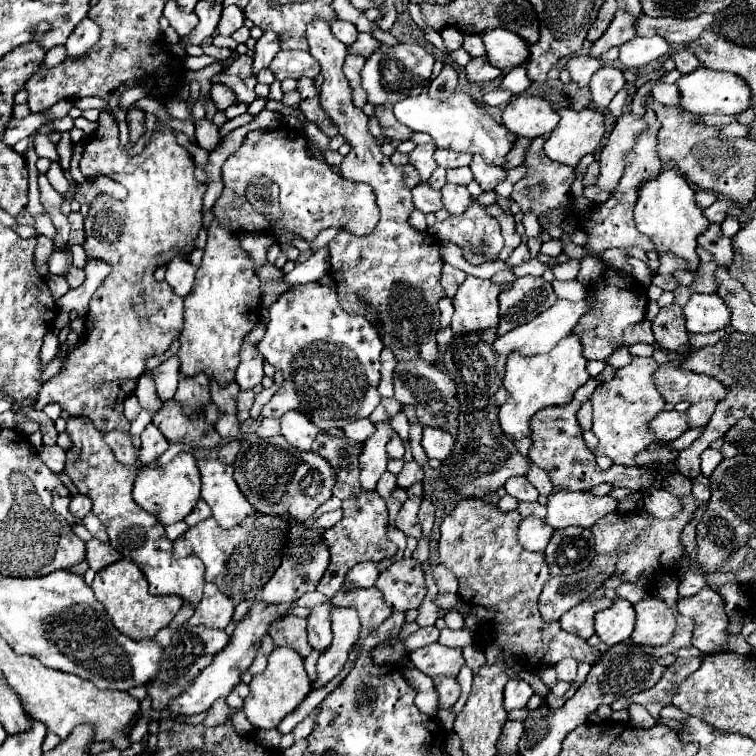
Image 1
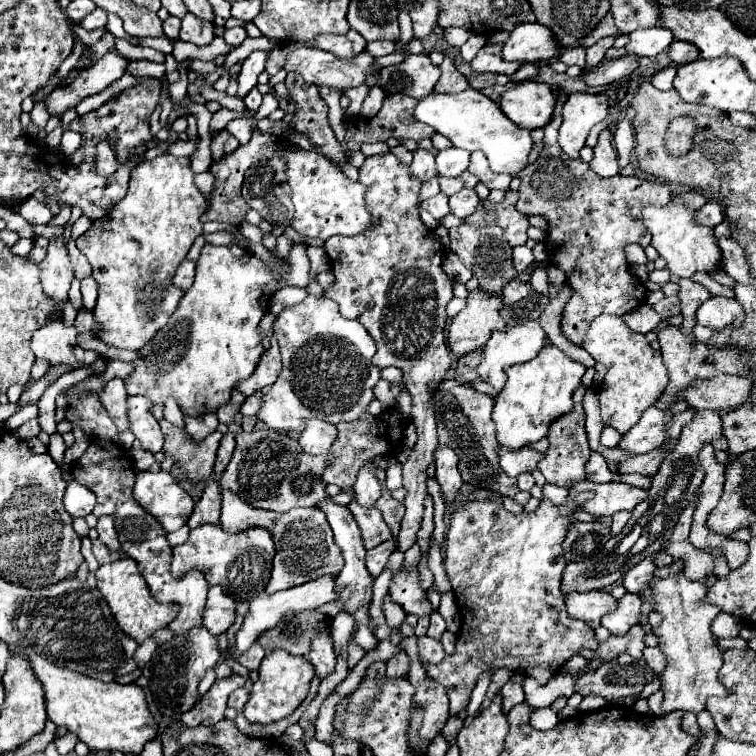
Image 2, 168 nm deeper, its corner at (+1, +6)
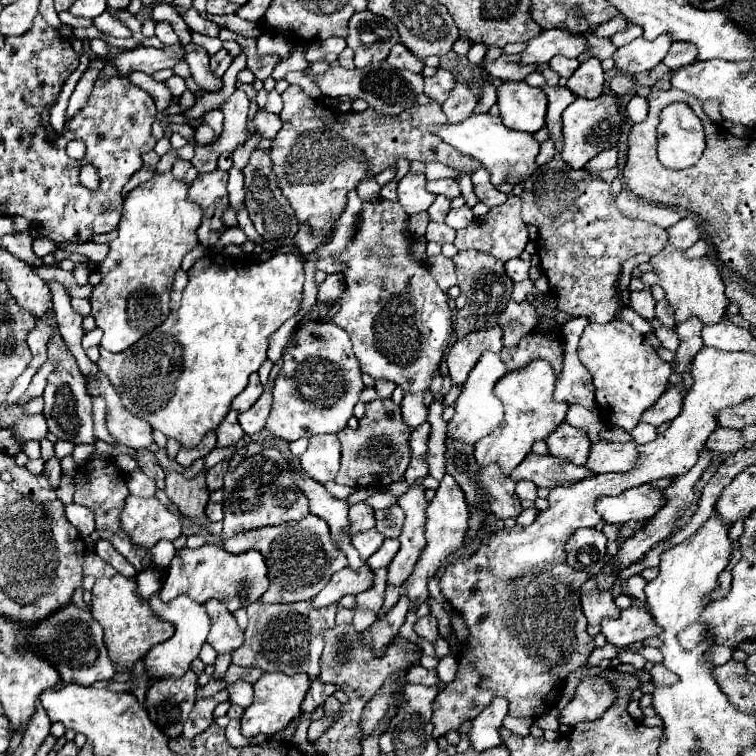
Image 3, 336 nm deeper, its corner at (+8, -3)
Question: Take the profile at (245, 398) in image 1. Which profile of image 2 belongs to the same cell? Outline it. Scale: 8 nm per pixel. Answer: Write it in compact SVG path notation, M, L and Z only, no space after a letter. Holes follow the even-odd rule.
M255 392L253 396L249 396L247 400L245 400L245 404L241 406L241 414L243 416L255 416L257 412L259 412L259 408L261 408L261 402L263 400L263 394L261 392Z

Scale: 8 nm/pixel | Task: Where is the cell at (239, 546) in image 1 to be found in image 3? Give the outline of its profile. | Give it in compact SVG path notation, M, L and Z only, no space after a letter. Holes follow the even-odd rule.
M202 545L198 549L184 547L174 555L166 571L164 585L160 589L160 597L168 601L174 599L176 595L188 595L198 603L218 599L226 605L230 613L234 613L236 609L248 607L250 603L258 601L266 589L268 589L266 563L260 551L244 551L234 555L216 545Z

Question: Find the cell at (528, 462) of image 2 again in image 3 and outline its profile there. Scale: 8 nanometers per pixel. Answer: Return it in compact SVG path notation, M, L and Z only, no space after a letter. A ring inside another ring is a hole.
M528 453L526 459L510 473L512 481L532 481L536 487L570 487L576 481L592 477L588 467L576 467L572 463L564 463L564 459L552 459L550 455L534 455Z

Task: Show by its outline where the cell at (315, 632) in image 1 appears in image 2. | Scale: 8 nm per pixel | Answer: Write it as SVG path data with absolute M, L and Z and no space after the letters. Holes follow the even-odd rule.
M321 632L313 638L313 650L309 654L311 664L315 666L315 672L319 678L329 676L335 670L335 654L333 654L333 640L329 634Z

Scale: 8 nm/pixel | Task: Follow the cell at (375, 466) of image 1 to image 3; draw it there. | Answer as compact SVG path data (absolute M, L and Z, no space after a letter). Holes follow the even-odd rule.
M360 501L350 507L348 519L350 519L350 535L364 531L364 529L372 529L374 527L374 509L370 505L366 505L364 501Z

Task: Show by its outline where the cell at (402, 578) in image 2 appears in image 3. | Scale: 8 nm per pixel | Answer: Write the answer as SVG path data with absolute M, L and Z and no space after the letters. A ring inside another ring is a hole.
M432 615L420 617L420 619L416 621L416 633L418 633L422 639L426 639L426 641L432 643L432 641L438 637L438 621L436 621L436 617L432 617Z

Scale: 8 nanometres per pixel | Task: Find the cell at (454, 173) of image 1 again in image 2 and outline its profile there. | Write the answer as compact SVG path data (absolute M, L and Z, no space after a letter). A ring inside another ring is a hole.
M439 178L439 184L441 184L441 192L445 196L453 196L455 192L459 192L463 188L463 180L461 178Z

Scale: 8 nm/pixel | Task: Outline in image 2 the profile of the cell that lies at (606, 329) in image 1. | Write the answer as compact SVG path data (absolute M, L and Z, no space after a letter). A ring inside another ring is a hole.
M559 88L555 92L559 102L555 106L553 120L545 126L545 148L533 164L525 166L519 172L521 188L517 210L533 210L531 214L545 216L549 222L549 262L565 272L567 282L573 290L573 296L569 298L563 310L561 328L563 334L579 346L593 318L597 318L599 314L627 314L641 306L641 298L647 298L647 290L641 280L637 280L629 272L629 264L625 260L625 246L648 246L651 243L652 235L643 226L641 210L651 202L665 206L671 200L671 186L665 182L661 184L641 180L637 176L601 178L583 160L567 158L567 154L563 154L561 146L557 144L557 132L563 122L561 108L565 104L567 94ZM583 258L593 258L595 268L579 270L579 260ZM619 274L627 276L619 278Z

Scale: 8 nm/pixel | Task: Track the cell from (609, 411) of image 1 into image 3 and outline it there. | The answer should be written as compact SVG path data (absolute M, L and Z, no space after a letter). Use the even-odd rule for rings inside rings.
M618 319L606 325L590 323L580 337L578 359L594 379L596 403L602 409L604 421L622 427L626 433L630 433L638 425L640 415L660 399L672 373L670 365L656 355L644 335L634 331L628 323L622 325Z

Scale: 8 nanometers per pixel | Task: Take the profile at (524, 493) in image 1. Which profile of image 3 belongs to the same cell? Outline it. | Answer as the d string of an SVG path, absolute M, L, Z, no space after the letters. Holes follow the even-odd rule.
M518 481L518 483L516 483L516 495L518 495L520 499L530 499L530 501L534 501L534 499L536 499L536 485L532 485L532 483L528 483L528 481Z

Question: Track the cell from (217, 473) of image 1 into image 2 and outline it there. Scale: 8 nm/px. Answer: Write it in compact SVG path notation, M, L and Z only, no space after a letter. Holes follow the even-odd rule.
M221 490L223 496L223 508L221 508L221 528L227 534L237 534L243 530L249 530L251 526L259 526L271 532L275 542L275 558L273 558L273 574L271 582L265 592L273 594L285 588L301 586L305 582L317 580L325 574L339 574L343 568L343 556L339 546L333 542L331 526L317 506L313 508L293 508L291 512L279 514L279 512L267 512L267 510L255 510L247 506L239 496L235 496L229 490Z

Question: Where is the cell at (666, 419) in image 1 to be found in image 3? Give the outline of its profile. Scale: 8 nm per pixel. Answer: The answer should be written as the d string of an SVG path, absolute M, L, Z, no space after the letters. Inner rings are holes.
M634 439L626 443L598 441L590 449L586 467L594 473L628 473L634 469L638 457L638 443Z

